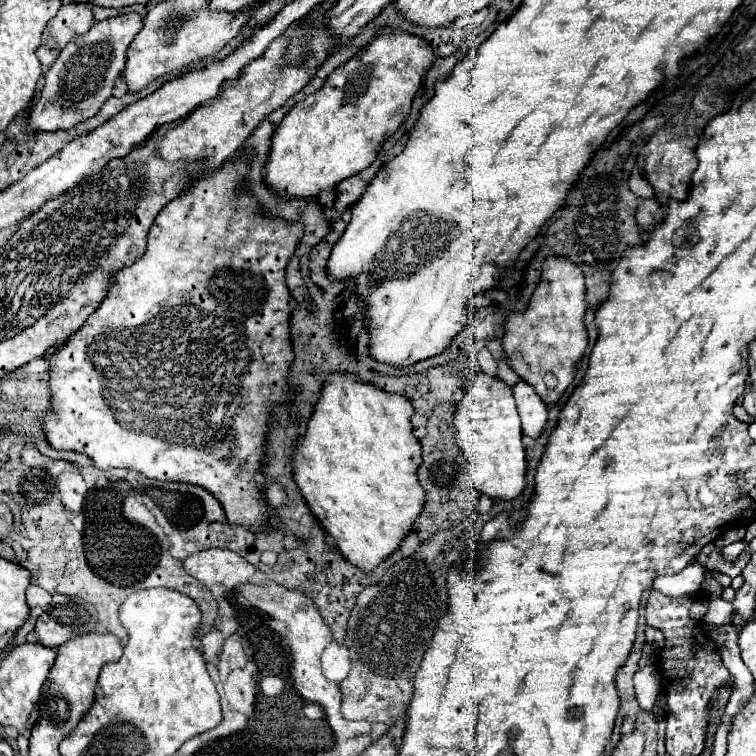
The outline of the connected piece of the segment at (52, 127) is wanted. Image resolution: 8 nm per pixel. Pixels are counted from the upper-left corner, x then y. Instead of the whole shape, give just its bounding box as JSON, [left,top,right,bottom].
[27,14,143,134]

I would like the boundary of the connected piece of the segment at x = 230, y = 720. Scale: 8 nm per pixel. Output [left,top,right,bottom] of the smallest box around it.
[211,696,249,742]

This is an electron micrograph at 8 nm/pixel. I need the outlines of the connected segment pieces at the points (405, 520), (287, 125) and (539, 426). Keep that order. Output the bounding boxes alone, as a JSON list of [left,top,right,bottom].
[[291,372,425,572],[265,30,435,198],[513,378,547,438]]

